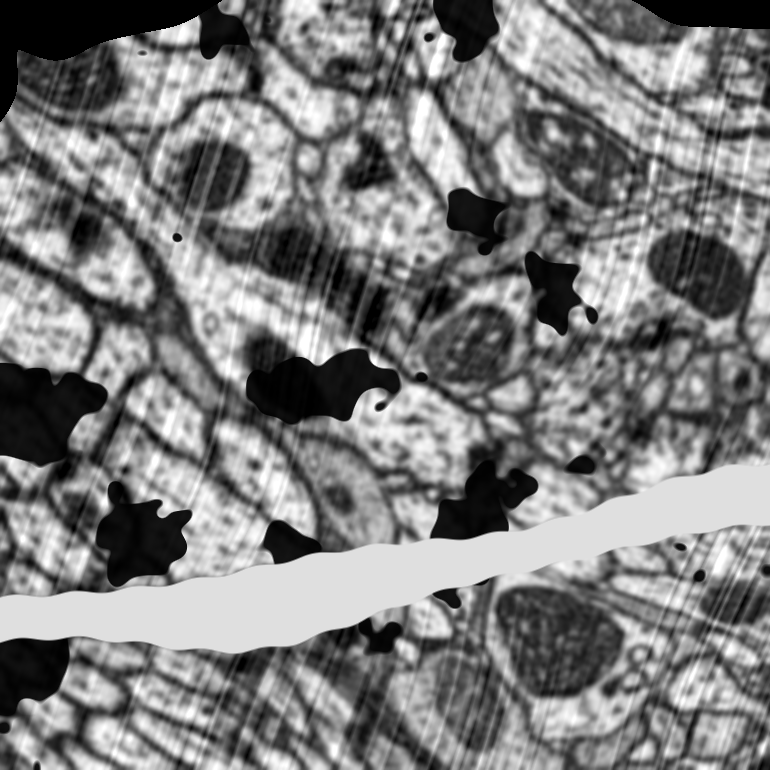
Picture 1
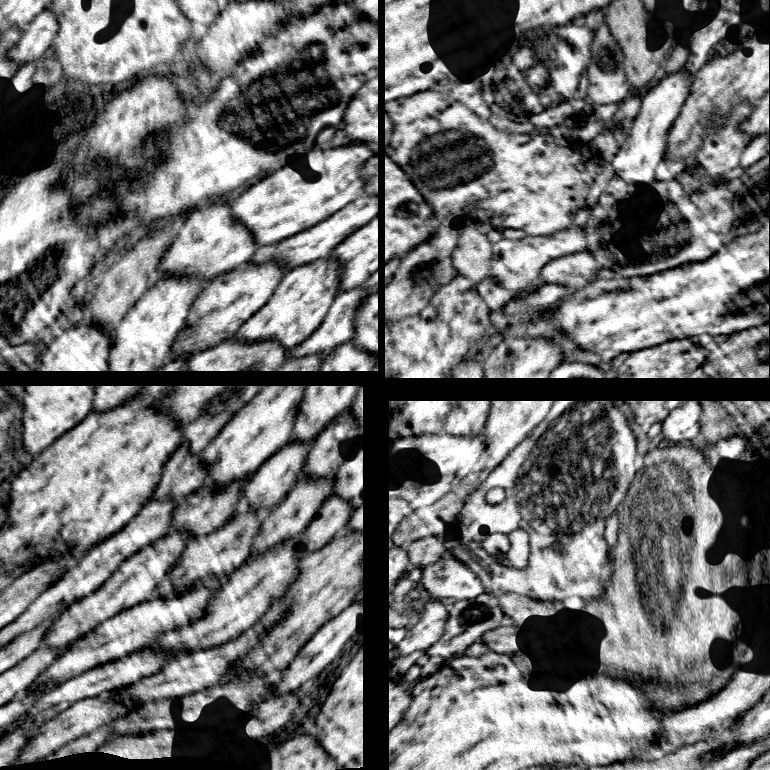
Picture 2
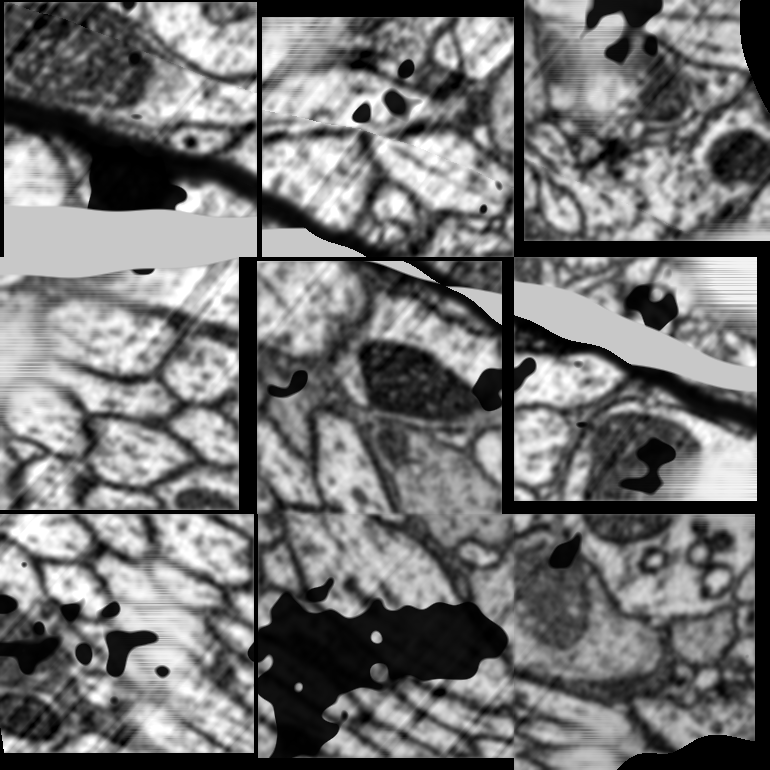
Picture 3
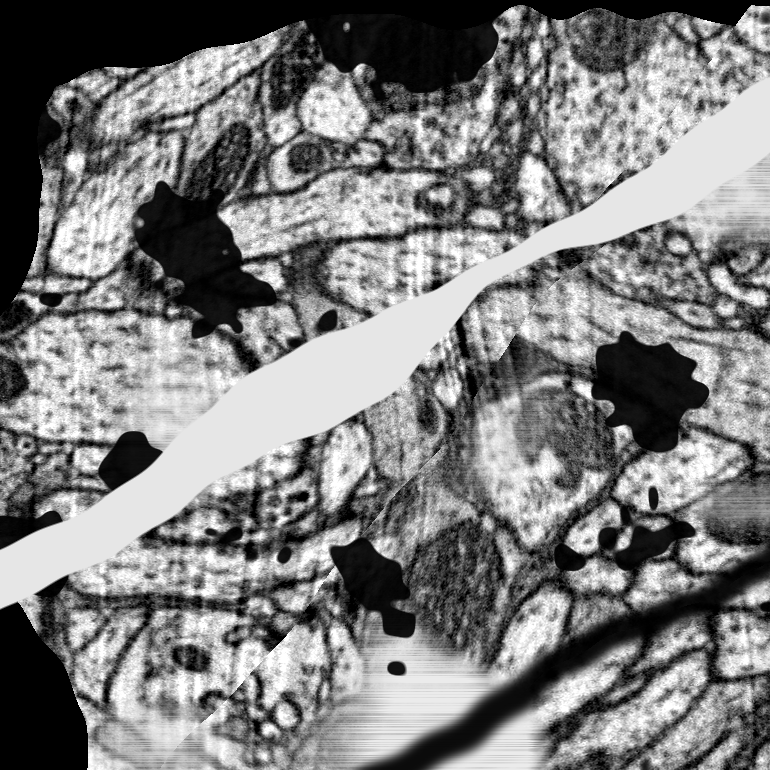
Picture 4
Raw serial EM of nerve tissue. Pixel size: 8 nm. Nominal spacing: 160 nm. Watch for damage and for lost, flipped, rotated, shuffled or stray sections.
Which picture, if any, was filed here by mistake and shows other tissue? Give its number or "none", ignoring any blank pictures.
none

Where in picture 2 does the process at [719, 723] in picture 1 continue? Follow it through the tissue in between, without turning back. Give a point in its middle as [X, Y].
[426, 632]

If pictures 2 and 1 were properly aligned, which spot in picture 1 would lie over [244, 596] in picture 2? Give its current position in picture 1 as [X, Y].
[100, 753]

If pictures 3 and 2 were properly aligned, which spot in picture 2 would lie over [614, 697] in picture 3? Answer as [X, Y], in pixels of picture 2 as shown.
[624, 710]

